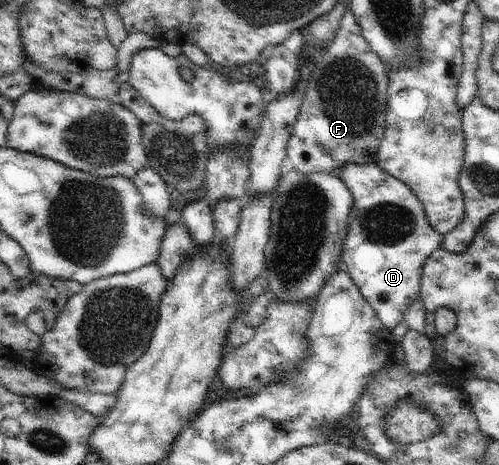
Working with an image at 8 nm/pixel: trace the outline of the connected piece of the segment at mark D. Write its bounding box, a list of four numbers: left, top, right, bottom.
[337,161,444,330]

